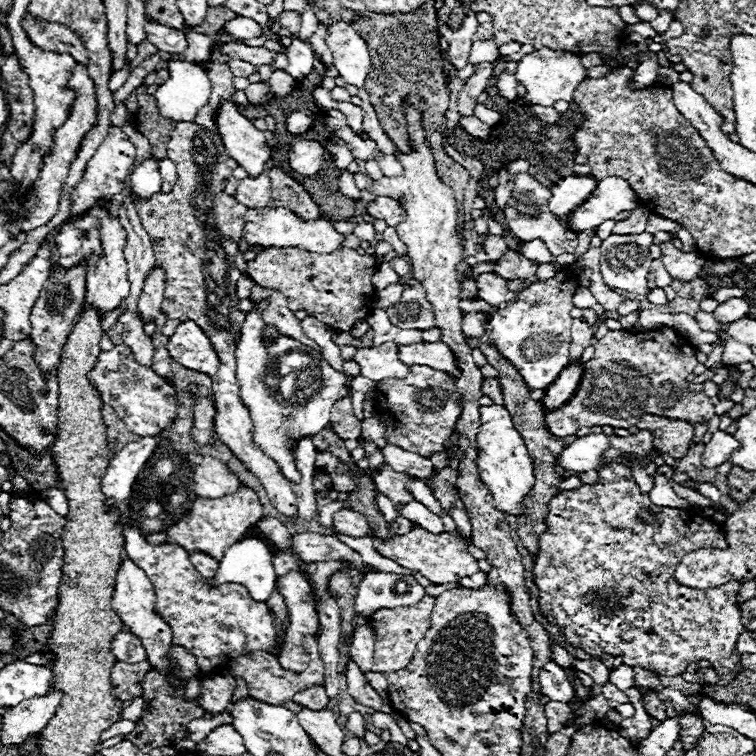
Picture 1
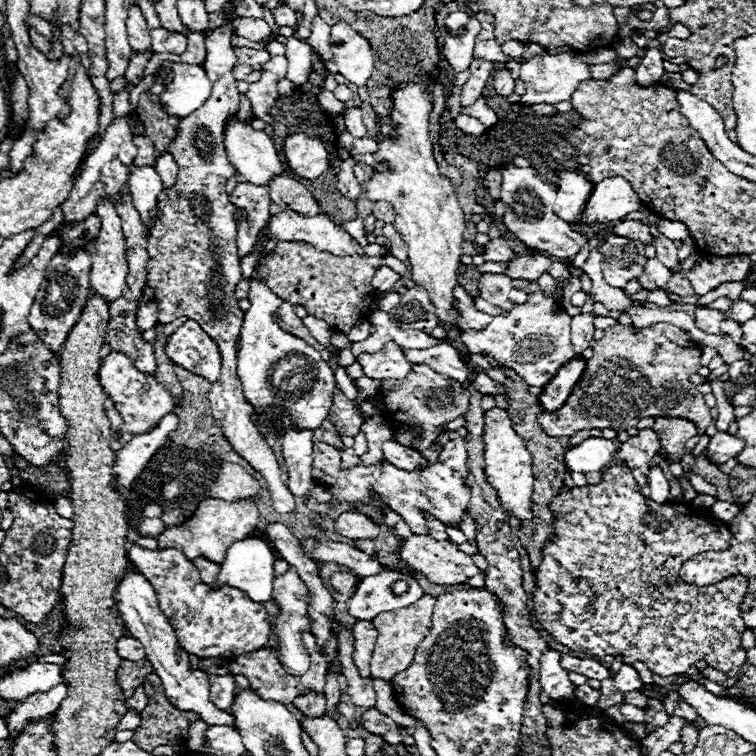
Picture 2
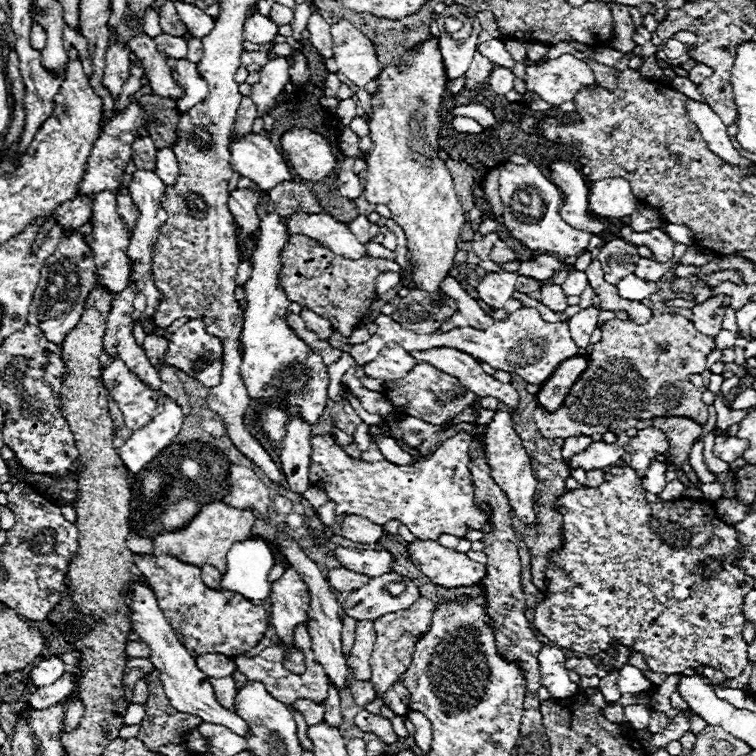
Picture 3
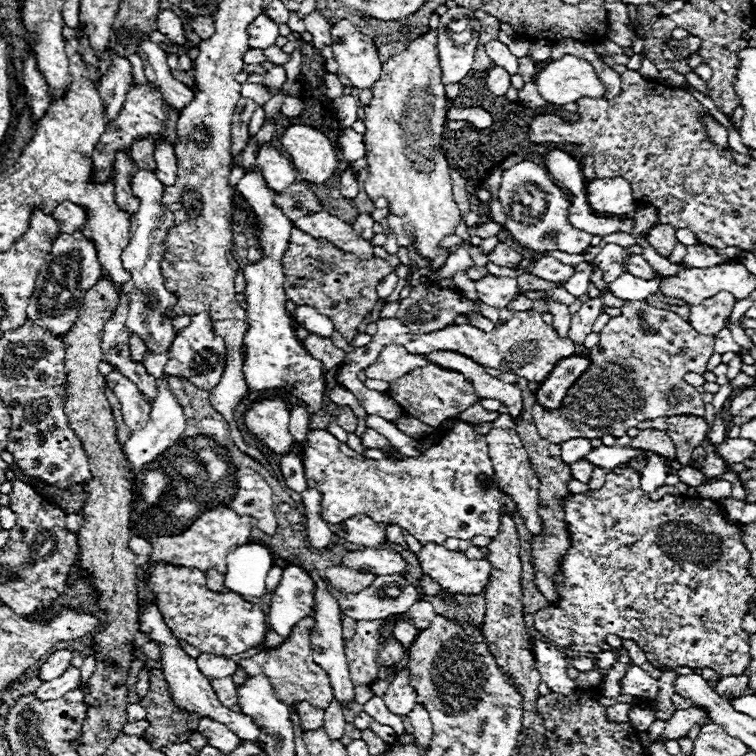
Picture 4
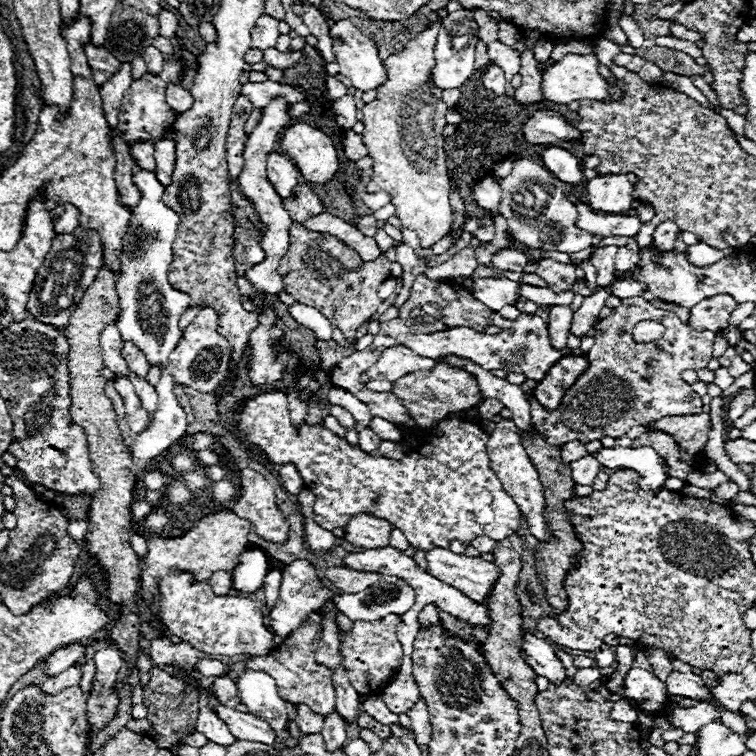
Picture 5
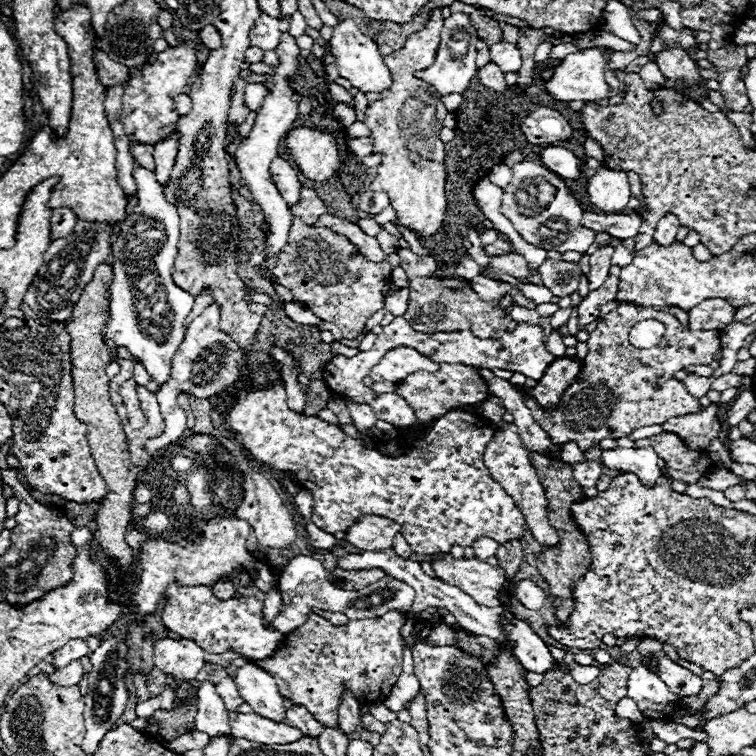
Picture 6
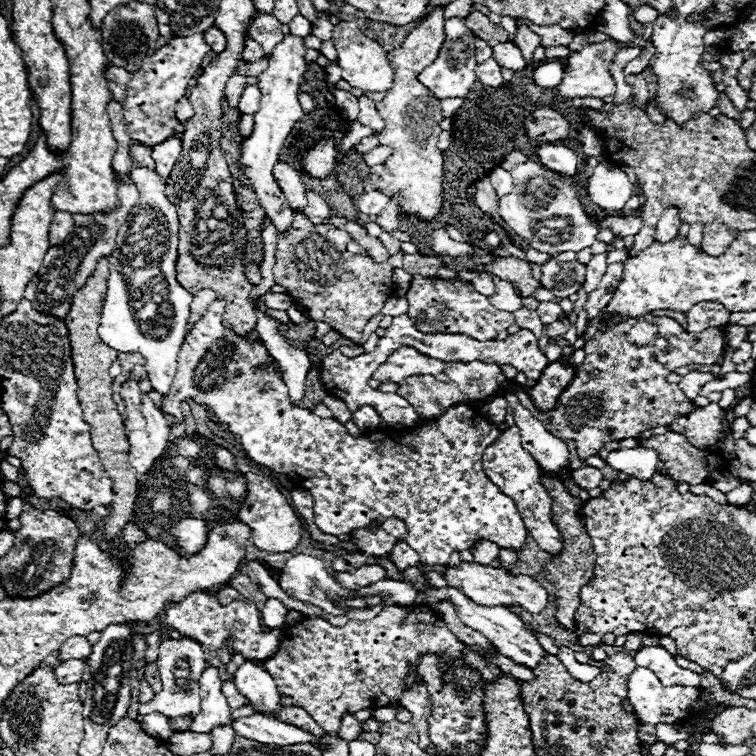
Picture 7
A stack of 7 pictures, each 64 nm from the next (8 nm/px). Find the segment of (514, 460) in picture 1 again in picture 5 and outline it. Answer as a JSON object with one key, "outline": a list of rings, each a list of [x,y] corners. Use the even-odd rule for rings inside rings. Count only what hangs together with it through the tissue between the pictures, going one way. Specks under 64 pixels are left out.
{"outline":[[[502,418],[500,422],[496,422],[496,428],[492,430],[490,438],[488,438],[488,458],[490,458],[490,466],[494,470],[494,474],[498,476],[498,480],[502,482],[504,490],[514,498],[514,502],[518,502],[518,508],[522,510],[522,516],[526,518],[528,522],[528,530],[532,532],[532,536],[536,540],[548,540],[550,538],[550,532],[546,528],[546,522],[544,522],[544,488],[538,480],[538,472],[536,468],[532,466],[524,446],[522,446],[522,438],[518,434],[518,428],[512,420],[508,418]]]}

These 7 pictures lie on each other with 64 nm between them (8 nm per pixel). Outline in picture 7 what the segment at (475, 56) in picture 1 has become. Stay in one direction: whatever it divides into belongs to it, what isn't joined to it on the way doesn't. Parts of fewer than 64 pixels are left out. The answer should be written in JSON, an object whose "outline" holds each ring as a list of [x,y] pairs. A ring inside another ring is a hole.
{"outline":[[[500,42],[492,48],[492,58],[502,66],[502,68],[508,68],[508,70],[522,70],[526,66],[524,58],[522,58],[522,52],[516,44],[512,42]]]}

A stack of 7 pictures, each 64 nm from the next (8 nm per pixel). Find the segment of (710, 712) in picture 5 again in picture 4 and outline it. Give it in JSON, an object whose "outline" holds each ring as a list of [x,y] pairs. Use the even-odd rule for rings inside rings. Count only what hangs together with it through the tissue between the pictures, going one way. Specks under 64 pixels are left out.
{"outline":[[[688,708],[688,710],[676,710],[674,716],[668,720],[664,734],[660,736],[660,742],[666,740],[678,740],[690,732],[694,724],[706,724],[706,712],[700,708]]]}

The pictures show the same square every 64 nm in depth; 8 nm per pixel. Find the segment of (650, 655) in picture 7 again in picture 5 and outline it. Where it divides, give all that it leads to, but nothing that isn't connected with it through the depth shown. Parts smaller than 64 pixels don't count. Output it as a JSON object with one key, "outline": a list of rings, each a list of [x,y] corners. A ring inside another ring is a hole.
{"outline":[[[672,672],[666,680],[668,684],[668,692],[676,694],[676,696],[686,696],[698,702],[710,702],[714,700],[712,692],[708,690],[708,686],[704,684],[704,680],[692,672]]]}

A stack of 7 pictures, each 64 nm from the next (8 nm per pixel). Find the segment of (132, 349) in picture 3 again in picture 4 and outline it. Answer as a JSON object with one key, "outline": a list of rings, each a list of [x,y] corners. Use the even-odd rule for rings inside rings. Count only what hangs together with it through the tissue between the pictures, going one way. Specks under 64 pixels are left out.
{"outline":[[[121,293],[118,306],[112,318],[106,322],[104,332],[102,332],[102,352],[104,360],[110,362],[114,368],[118,368],[128,380],[132,380],[140,392],[146,394],[150,402],[158,396],[158,384],[152,374],[144,368],[142,362],[134,362],[130,356],[130,332],[126,330],[124,322],[127,320],[129,310],[129,298]]]}

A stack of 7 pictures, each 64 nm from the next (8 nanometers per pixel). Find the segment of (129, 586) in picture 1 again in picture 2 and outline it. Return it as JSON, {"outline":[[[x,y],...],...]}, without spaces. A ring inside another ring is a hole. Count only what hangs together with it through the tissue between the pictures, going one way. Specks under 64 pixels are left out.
{"outline":[[[128,570],[128,574],[120,580],[120,586],[116,590],[116,606],[118,612],[122,616],[122,620],[126,622],[126,628],[130,630],[130,634],[142,642],[144,650],[146,650],[146,660],[152,662],[154,672],[162,678],[162,686],[166,688],[168,698],[174,702],[174,706],[178,706],[180,710],[192,710],[198,712],[200,718],[208,724],[224,724],[224,726],[234,726],[234,716],[218,710],[210,700],[210,684],[208,684],[208,674],[206,672],[190,672],[190,662],[188,662],[188,654],[178,646],[176,640],[176,632],[170,626],[170,622],[166,620],[166,616],[162,614],[162,610],[158,608],[156,602],[156,590],[152,588],[152,584],[138,572],[138,570]]]}

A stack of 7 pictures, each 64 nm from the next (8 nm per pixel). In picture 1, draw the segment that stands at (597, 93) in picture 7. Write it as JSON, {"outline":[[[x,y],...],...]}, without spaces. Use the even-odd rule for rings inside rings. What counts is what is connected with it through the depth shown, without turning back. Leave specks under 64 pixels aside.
{"outline":[[[540,48],[534,50],[530,54],[526,54],[516,68],[516,80],[520,84],[526,86],[528,94],[526,100],[530,100],[532,104],[542,104],[542,106],[554,106],[558,100],[566,100],[572,102],[572,94],[576,90],[576,86],[584,80],[586,70],[580,64],[580,58],[570,54],[570,52],[562,52],[562,50],[550,50],[550,48]]]}

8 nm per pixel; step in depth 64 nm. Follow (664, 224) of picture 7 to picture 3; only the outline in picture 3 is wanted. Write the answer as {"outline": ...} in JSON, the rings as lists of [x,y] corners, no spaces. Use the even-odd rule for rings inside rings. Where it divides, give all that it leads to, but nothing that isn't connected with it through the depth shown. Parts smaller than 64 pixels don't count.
{"outline":[[[622,224],[618,230],[618,236],[630,240],[632,244],[638,246],[648,246],[654,252],[654,258],[658,262],[670,262],[674,256],[674,240],[666,236],[660,228],[650,230],[650,232],[632,232],[630,224]]]}

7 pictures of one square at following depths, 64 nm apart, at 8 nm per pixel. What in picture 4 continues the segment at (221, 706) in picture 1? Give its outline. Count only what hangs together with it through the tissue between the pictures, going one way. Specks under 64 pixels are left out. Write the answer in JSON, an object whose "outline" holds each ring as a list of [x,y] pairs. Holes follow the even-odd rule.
{"outline":[[[232,676],[212,680],[212,688],[214,688],[214,692],[216,692],[218,700],[222,702],[222,706],[226,706],[226,708],[234,708],[234,706],[238,704],[238,696],[236,696],[236,684],[232,682]]]}

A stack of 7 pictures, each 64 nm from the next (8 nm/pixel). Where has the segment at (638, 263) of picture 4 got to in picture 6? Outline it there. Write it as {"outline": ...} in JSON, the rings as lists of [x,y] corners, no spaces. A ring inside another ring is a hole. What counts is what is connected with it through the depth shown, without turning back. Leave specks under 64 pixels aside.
{"outline":[[[622,244],[614,248],[614,254],[612,254],[612,264],[614,266],[622,266],[624,268],[624,266],[630,264],[630,260],[634,260],[634,252],[628,252]]]}

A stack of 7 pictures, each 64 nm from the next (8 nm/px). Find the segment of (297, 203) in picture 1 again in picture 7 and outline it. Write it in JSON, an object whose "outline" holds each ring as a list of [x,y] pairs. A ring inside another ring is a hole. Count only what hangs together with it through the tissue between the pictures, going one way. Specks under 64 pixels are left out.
{"outline":[[[308,190],[308,192],[306,192],[306,200],[308,200],[306,208],[302,208],[302,210],[298,210],[298,212],[306,214],[306,218],[308,218],[310,222],[320,224],[320,222],[324,222],[326,218],[330,218],[330,206],[326,204],[326,200],[324,200],[322,196],[318,196],[316,192]]]}

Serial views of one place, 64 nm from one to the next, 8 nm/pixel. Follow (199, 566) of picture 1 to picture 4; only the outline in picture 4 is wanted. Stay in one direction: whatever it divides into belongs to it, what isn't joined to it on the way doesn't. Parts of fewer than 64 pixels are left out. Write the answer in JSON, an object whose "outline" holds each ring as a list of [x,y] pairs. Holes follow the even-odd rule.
{"outline":[[[214,568],[206,570],[206,586],[210,586],[210,590],[214,590],[214,592],[226,592],[226,588],[224,588],[224,574],[220,574]]]}

